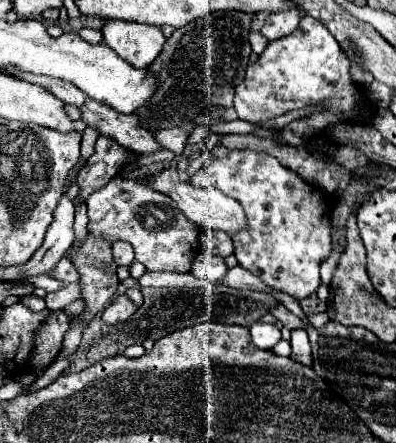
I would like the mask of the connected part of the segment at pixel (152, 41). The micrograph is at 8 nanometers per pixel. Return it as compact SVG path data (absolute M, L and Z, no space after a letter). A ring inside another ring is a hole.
M110 19L102 27L104 43L136 69L146 69L160 55L166 37L158 27Z

